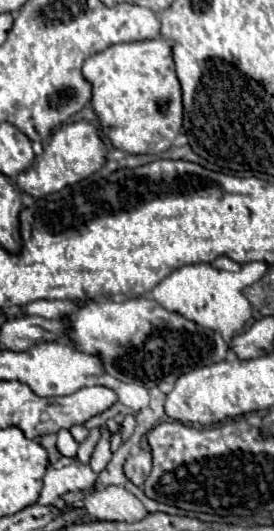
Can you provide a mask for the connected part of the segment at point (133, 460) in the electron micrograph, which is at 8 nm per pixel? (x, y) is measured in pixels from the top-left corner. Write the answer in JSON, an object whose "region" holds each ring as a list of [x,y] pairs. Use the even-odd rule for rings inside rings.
{"region":[[[140,450],[138,454],[128,456],[124,462],[124,472],[136,486],[144,484],[150,470],[152,470],[152,452],[150,450]]]}

